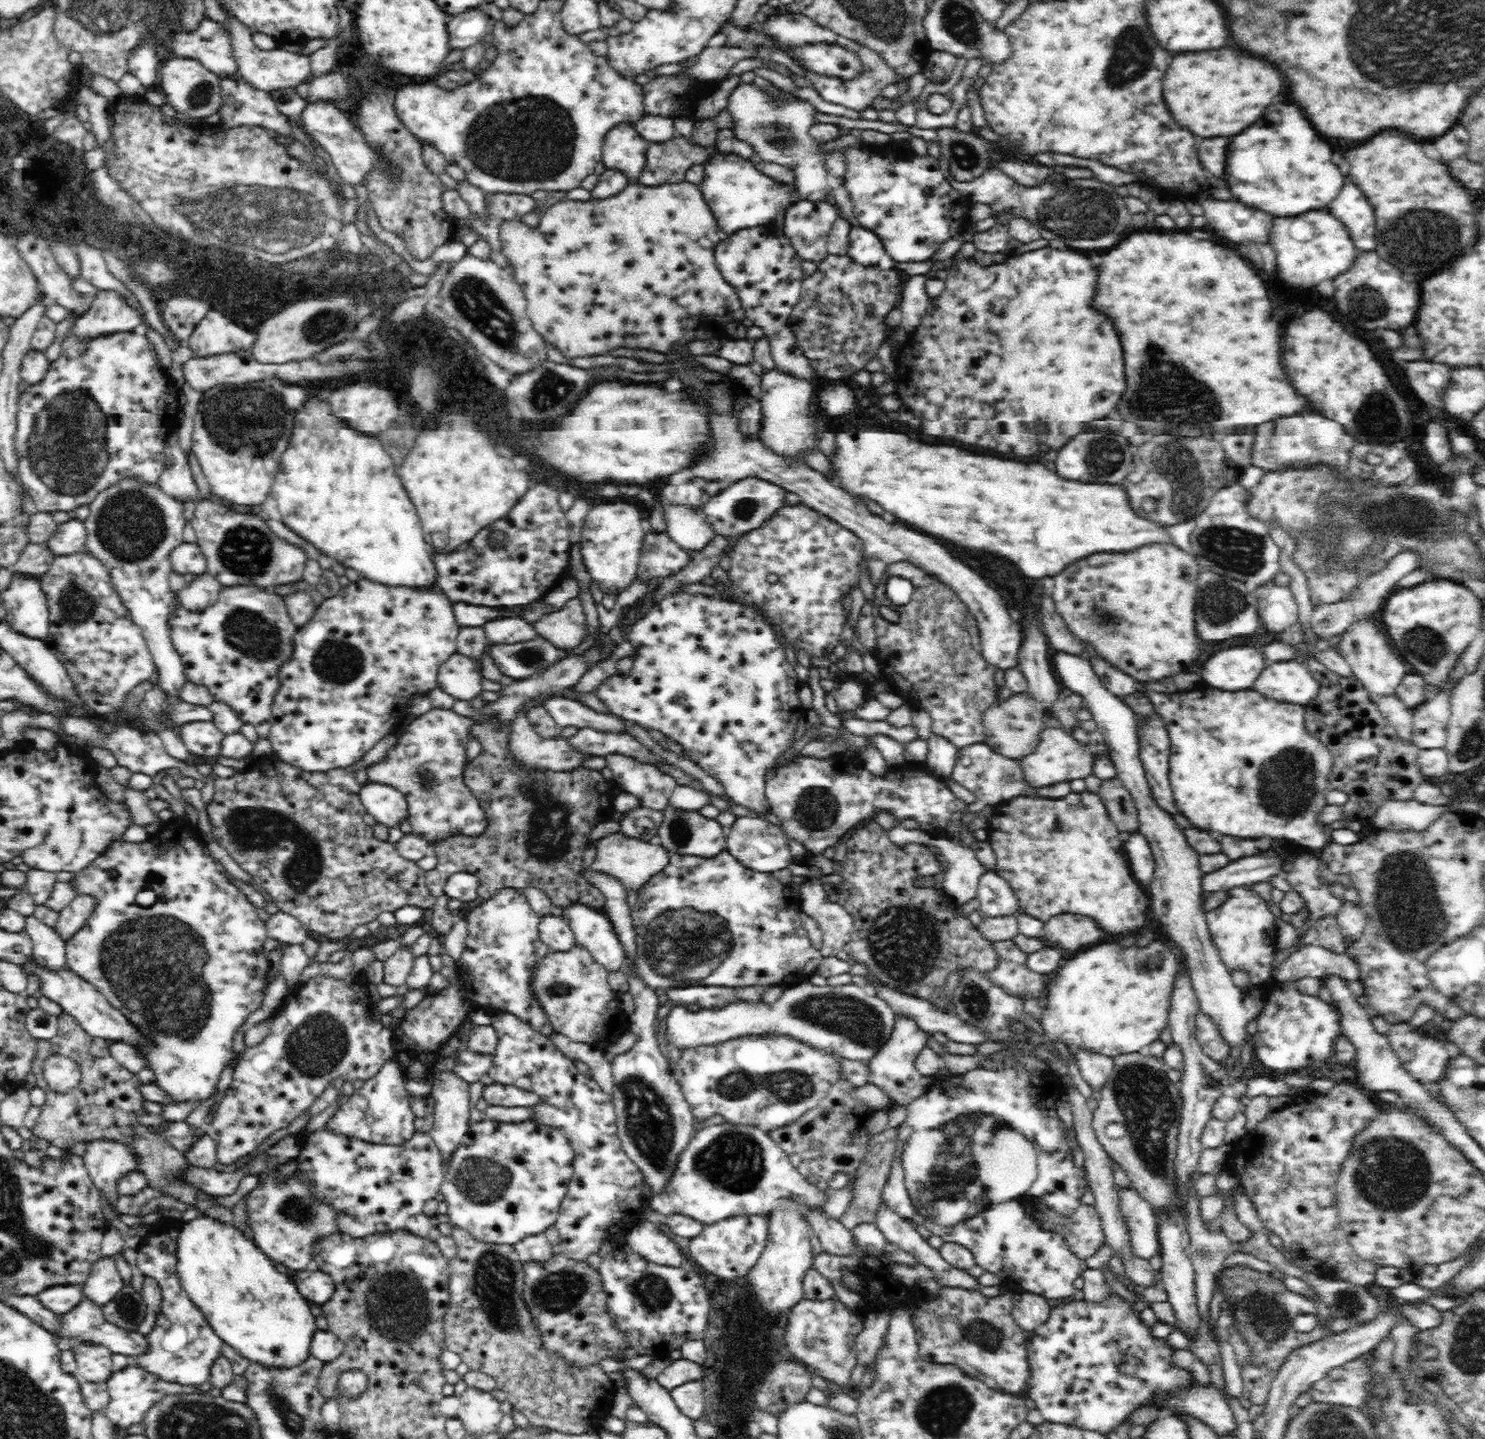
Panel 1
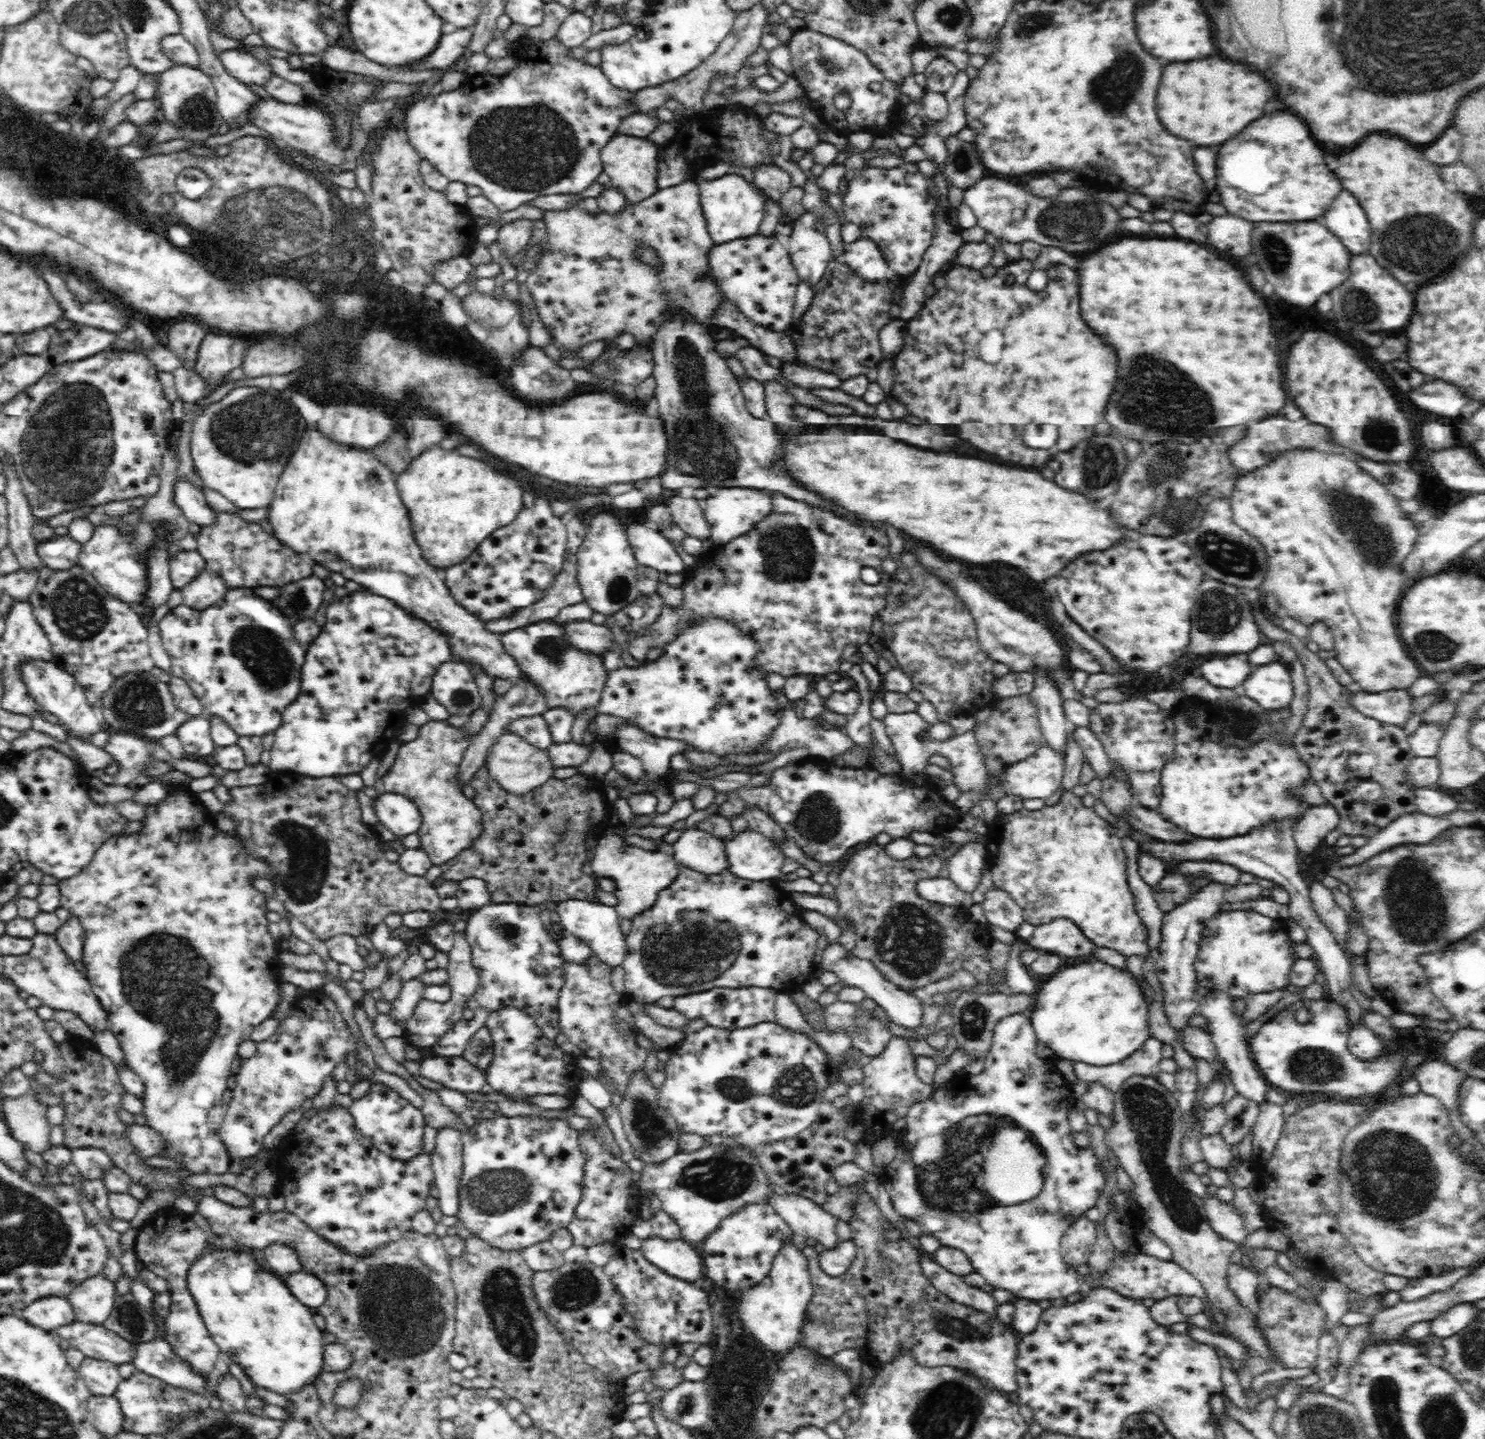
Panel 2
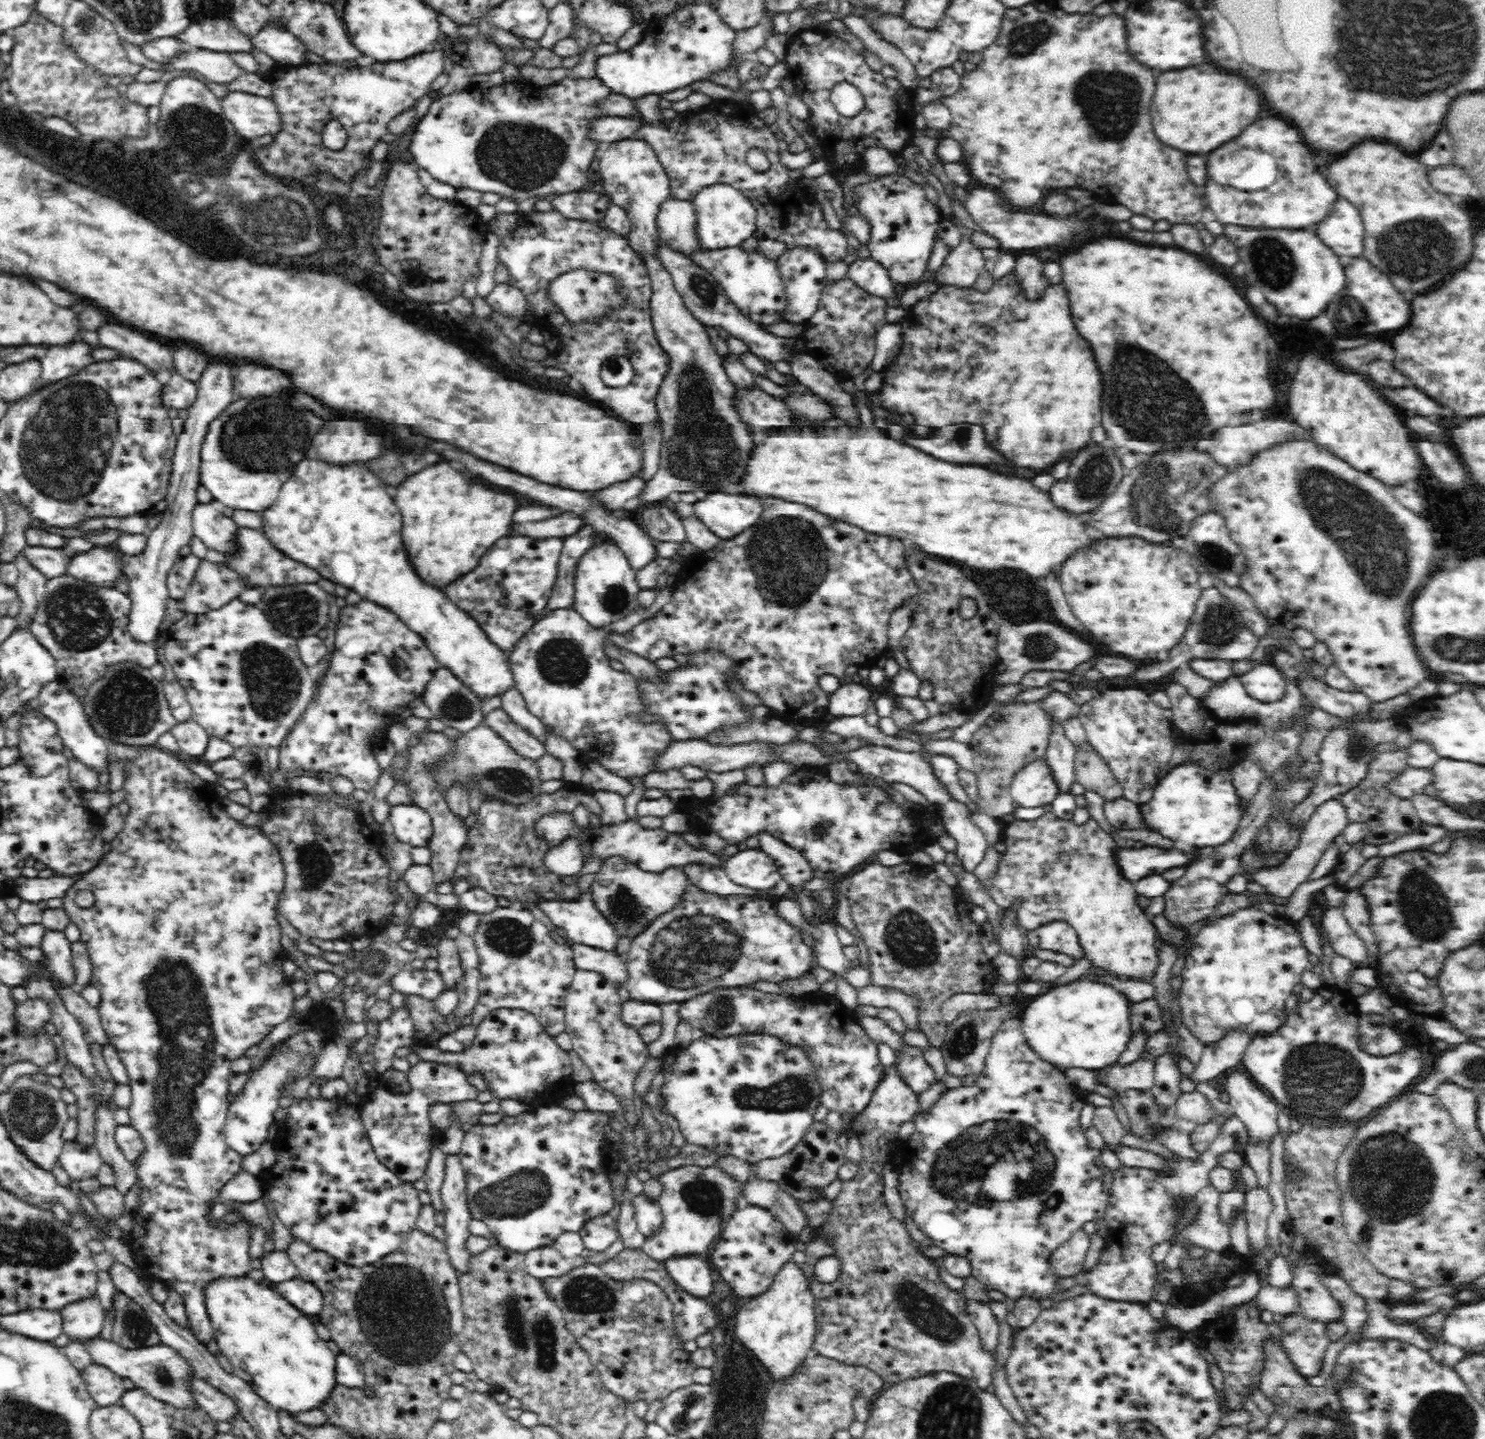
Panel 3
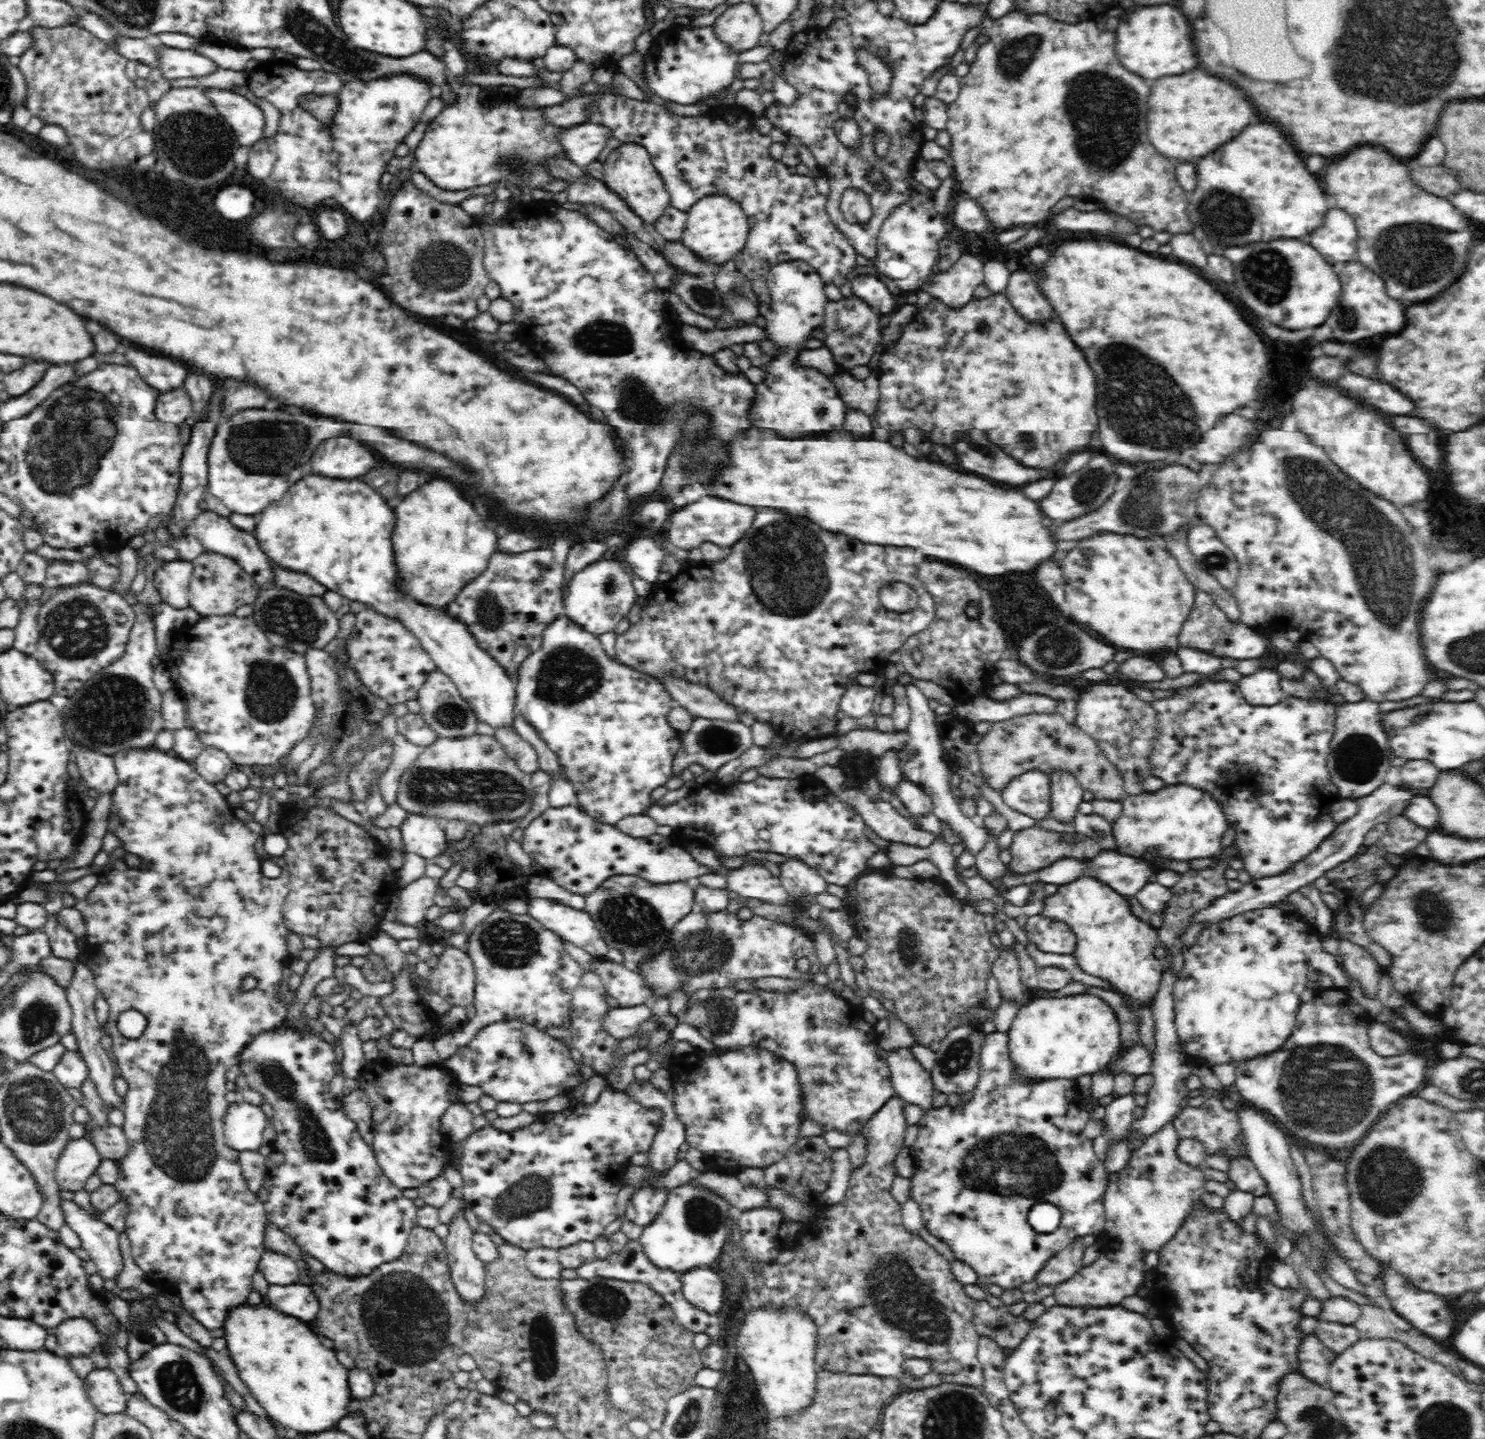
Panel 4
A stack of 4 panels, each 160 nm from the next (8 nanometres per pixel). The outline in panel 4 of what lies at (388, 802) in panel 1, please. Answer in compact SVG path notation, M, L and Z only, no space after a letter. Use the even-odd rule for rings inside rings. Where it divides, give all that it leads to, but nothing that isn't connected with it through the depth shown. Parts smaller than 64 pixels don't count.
M409 813L399 828L405 852L412 858L423 856L433 860L445 849L447 838L443 822L435 818Z

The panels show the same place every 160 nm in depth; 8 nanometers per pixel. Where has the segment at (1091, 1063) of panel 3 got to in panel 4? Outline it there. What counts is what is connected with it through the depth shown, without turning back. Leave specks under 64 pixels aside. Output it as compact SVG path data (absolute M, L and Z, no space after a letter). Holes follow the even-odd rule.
M1083 992L1080 994L1070 994L1070 996L1062 996L1062 998L1030 998L1030 1003L1020 1006L1008 1032L1012 1061L1015 1062L1016 1069L1019 1070L1020 1077L1032 1077L1038 1079L1043 1079L1044 1077L1062 1077L1067 1079L1076 1079L1080 1075L1094 1074L1099 1070L1106 1069L1107 1065L1113 1062L1114 1056L1118 1054L1119 1049L1121 1048L1120 1030L1116 1011L1112 1009L1112 1006L1110 1006L1108 1001L1096 994Z

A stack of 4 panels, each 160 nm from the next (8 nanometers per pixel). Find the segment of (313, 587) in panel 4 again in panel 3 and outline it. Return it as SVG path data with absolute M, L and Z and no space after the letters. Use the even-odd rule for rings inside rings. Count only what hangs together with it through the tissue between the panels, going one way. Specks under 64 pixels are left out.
M236 527L232 549L228 554L223 554L223 564L232 569L244 585L252 586L254 584L254 586L270 588L272 586L316 583L320 578L320 574L316 570L312 570L310 566L304 566L304 564L288 558L280 550L276 550L268 542L268 537L262 529Z

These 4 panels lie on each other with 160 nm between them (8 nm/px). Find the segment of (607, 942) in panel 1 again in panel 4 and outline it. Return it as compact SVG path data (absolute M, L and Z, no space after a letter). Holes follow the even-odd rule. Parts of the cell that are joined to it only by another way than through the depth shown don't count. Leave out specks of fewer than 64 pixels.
M546 898L528 899L528 914L540 921L544 927L554 931L562 940L571 942L586 950L593 957L602 957L608 952L609 946L600 929L596 927L596 921L586 909L578 910L572 906L565 906Z

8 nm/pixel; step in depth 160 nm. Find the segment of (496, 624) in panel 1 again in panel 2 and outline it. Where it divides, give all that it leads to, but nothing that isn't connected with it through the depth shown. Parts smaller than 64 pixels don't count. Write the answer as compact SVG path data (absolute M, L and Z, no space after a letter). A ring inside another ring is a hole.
M551 620L538 621L498 635L508 654L516 657L516 661L520 663L524 676L546 691L548 709L568 707L574 715L579 716L582 710L595 708L609 671L604 667L603 659L599 658L599 655L572 648L565 642L563 624Z

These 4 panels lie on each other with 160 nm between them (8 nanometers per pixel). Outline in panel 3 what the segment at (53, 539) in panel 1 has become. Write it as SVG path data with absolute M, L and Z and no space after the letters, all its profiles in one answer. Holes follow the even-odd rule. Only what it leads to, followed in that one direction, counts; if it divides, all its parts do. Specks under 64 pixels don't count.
M27 544L23 549L23 554L46 575L46 578L66 575L72 557L64 547L50 548Z

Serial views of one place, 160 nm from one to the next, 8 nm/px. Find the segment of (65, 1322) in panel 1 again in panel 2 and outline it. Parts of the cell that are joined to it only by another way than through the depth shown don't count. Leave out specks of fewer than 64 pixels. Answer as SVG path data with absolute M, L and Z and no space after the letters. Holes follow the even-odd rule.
M163 1338L137 1342L131 1351L135 1370L162 1379L170 1385L192 1389L212 1398L212 1394L208 1393L206 1379L192 1373Z

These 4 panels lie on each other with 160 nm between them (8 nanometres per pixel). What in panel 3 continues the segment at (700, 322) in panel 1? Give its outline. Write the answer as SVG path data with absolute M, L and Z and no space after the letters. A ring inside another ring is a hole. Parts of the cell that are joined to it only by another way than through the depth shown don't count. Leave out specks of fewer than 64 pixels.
M669 196L660 203L655 218L657 237L662 245L690 257L702 249L696 232L698 213L693 199ZM574 267L552 278L545 288L545 296L548 302L557 306L565 322L574 329L579 325L598 325L604 318L622 310L629 301L623 282L612 274L587 270L586 267Z

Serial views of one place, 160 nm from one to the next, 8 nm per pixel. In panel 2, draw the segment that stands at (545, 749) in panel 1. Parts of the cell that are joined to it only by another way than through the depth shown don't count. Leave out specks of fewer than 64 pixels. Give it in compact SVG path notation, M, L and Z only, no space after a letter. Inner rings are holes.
M507 732L498 738L499 742L487 755L485 763L489 769L489 774L506 791L514 794L522 794L542 786L556 773L557 767L552 761L549 750L542 750L534 744L527 742L522 735L518 733Z

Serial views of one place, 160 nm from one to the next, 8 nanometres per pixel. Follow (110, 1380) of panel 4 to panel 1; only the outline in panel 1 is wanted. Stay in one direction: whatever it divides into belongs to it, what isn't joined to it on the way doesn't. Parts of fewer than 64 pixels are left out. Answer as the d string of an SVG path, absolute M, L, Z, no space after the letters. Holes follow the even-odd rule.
M75 1342L71 1351L76 1358L79 1379L99 1383L110 1378L113 1368L111 1350L94 1343Z

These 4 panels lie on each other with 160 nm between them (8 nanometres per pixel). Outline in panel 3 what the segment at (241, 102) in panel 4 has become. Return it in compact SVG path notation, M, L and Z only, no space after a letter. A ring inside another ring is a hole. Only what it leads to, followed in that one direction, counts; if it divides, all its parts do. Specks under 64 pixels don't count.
M235 91L226 94L221 102L225 117L244 140L256 141L264 134L280 134L284 128L272 97Z

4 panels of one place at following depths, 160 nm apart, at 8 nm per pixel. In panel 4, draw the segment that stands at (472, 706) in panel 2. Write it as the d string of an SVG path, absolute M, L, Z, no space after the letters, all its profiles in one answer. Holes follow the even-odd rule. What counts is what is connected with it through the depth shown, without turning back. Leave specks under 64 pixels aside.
M436 670L430 674L419 690L417 701L420 704L422 718L438 733L438 736L456 738L476 732L476 724L479 722L479 718L476 717L477 712L464 699L463 694L460 694L452 679L443 672Z

